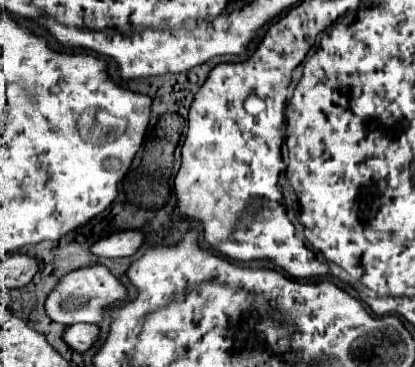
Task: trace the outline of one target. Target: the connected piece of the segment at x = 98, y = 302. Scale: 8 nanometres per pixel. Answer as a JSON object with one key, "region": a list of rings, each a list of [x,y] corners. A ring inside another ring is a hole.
{"region":[[[92,265],[64,275],[52,289],[52,293],[46,297],[44,309],[52,321],[62,323],[66,327],[74,323],[100,323],[102,311],[114,305],[116,301],[122,301],[124,297],[126,297],[124,285],[104,265]]]}

